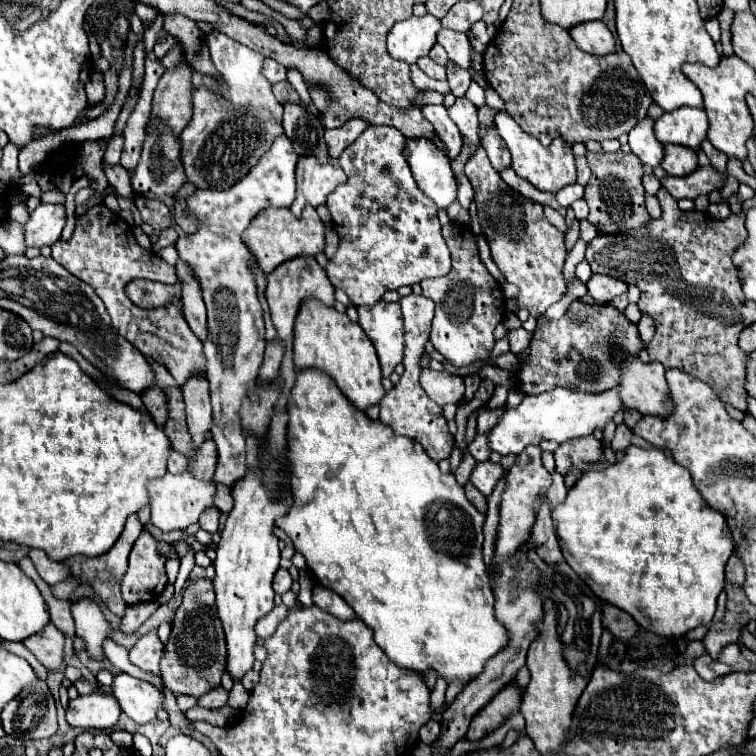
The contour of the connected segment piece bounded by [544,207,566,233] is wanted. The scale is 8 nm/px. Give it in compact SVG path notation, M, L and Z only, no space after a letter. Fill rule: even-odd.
M544 207L544 215L546 215L546 219L554 225L554 227L558 227L562 233L566 231L566 223L564 223L564 217L556 211L556 209L552 209L552 207Z

